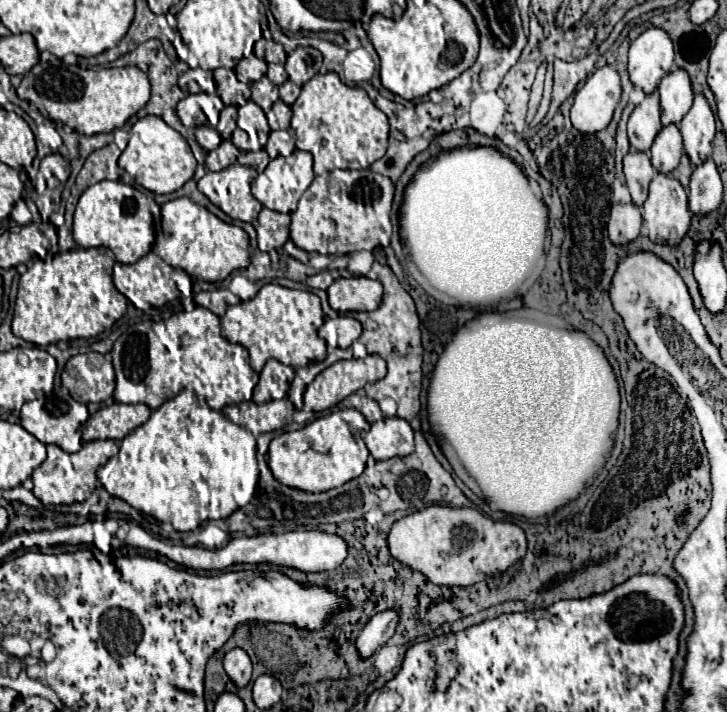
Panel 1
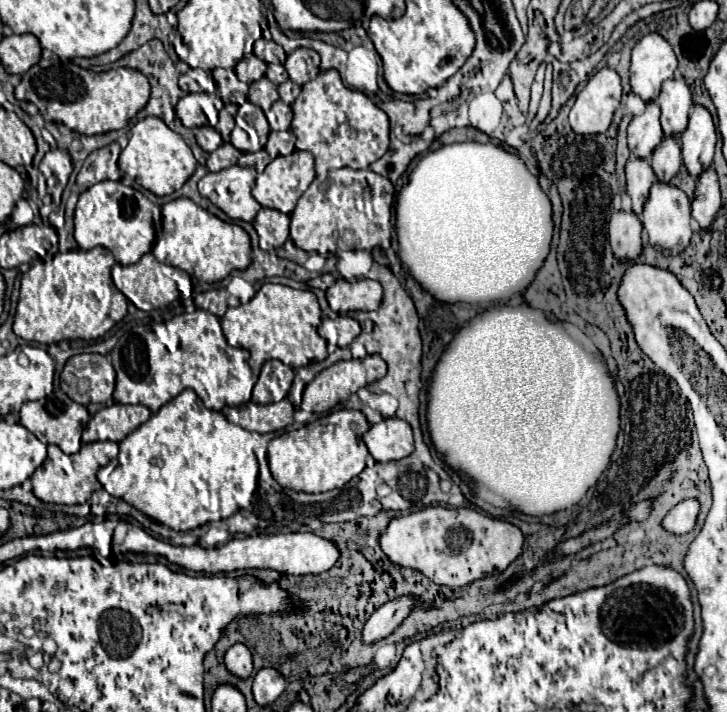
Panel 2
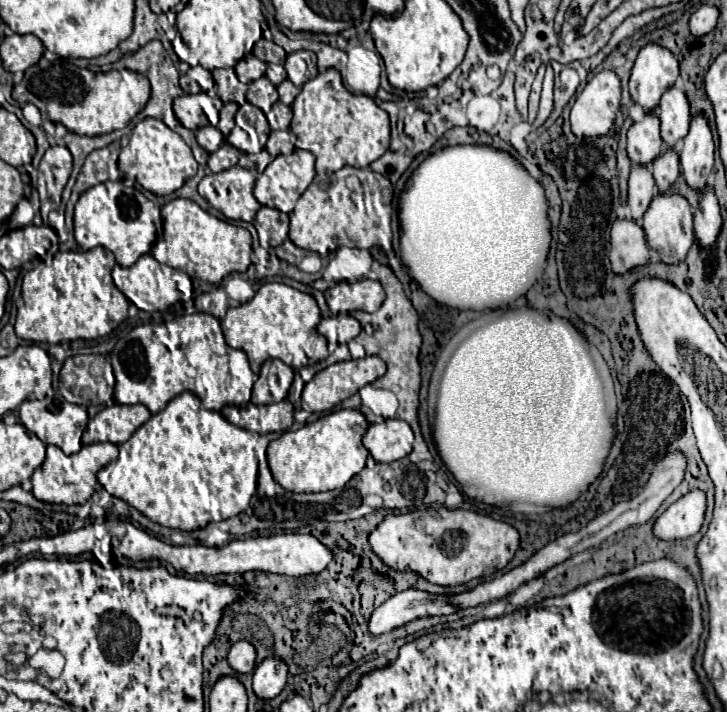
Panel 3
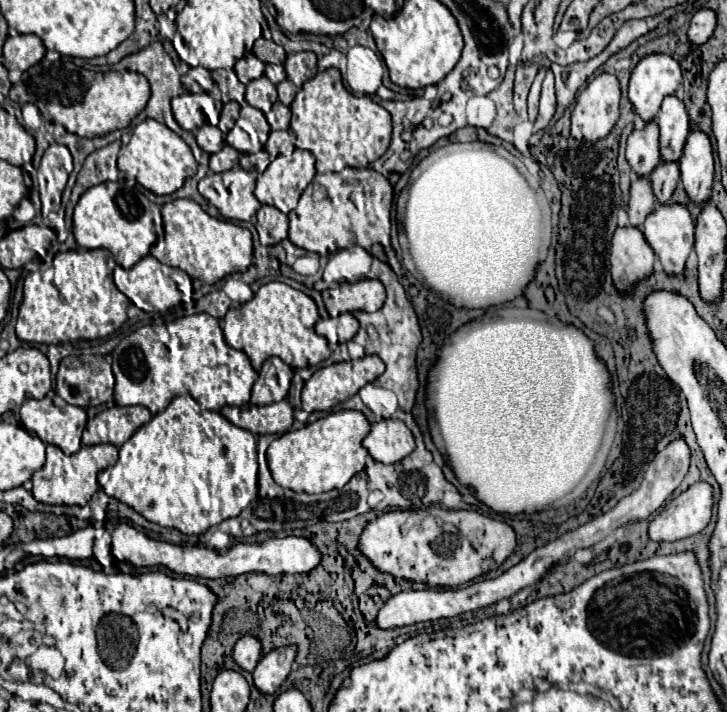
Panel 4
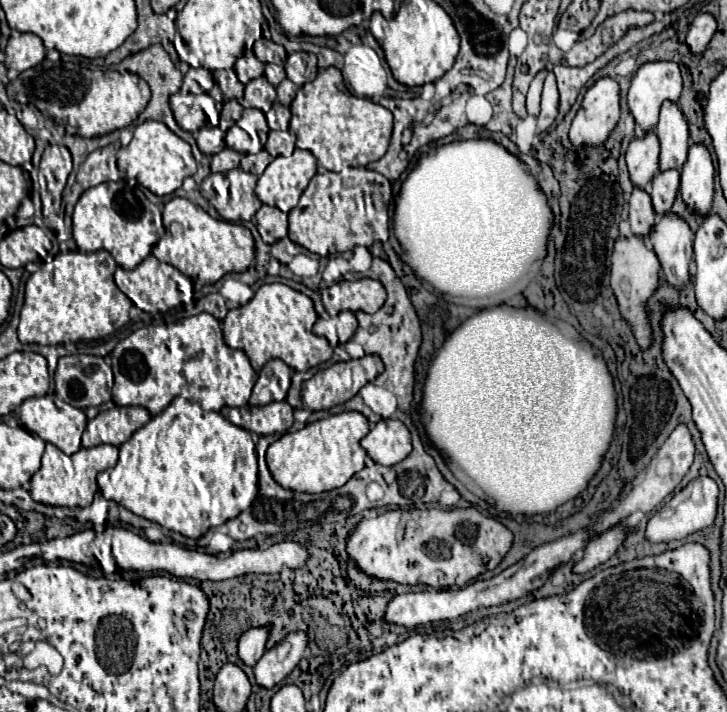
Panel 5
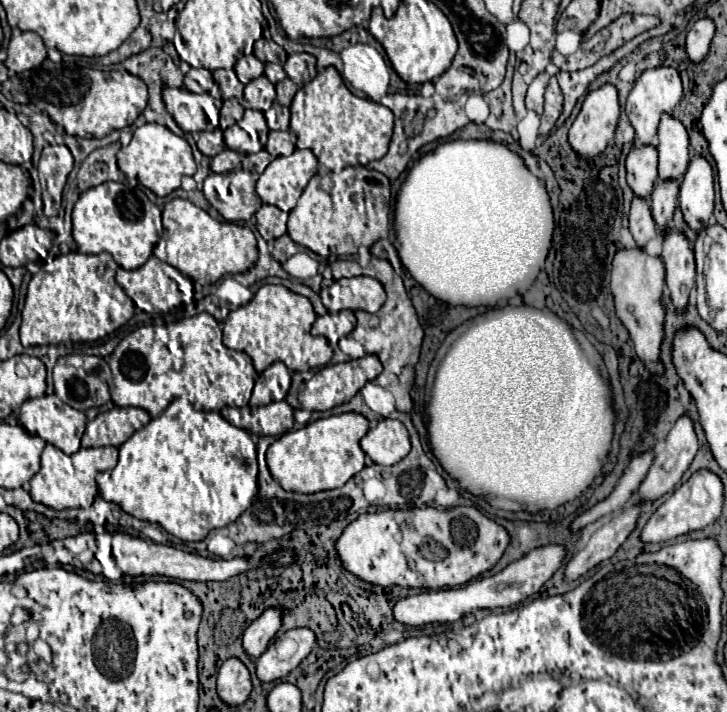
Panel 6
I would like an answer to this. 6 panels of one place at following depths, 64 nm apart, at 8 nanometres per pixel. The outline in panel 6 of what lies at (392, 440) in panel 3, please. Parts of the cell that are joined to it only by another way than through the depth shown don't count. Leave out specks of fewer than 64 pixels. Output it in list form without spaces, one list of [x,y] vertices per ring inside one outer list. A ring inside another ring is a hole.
[[[382,418],[360,440],[360,448],[380,466],[392,466],[410,452],[410,436],[400,420]]]

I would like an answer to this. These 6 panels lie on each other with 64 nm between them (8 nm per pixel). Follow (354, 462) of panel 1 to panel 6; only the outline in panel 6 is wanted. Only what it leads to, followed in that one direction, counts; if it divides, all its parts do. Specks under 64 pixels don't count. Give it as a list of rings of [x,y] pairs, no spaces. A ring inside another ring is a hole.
[[[356,412],[338,414],[306,424],[300,430],[286,432],[266,452],[266,462],[272,478],[290,492],[322,492],[344,486],[354,474],[364,468],[364,452],[360,438],[368,432],[368,420]]]

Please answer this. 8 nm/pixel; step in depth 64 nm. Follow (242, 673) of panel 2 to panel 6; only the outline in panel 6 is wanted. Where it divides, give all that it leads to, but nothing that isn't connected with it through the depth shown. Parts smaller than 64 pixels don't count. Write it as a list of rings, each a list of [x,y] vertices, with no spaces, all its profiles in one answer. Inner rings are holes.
[[[266,608],[244,632],[244,650],[258,658],[276,636],[282,626],[282,610],[280,608]]]

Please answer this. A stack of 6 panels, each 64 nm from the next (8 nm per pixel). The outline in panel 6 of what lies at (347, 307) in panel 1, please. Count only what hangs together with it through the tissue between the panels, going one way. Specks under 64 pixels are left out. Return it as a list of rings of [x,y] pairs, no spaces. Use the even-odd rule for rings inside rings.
[[[370,276],[340,278],[332,286],[324,288],[320,296],[330,314],[336,314],[346,308],[376,314],[386,302],[386,292],[382,284]]]

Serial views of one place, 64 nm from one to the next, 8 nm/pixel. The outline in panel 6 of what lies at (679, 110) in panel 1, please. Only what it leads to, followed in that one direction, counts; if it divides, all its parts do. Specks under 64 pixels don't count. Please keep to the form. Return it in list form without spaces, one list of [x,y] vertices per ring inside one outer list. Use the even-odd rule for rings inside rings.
[[[664,114],[658,128],[658,176],[660,180],[682,180],[690,162],[688,134],[676,116]]]

